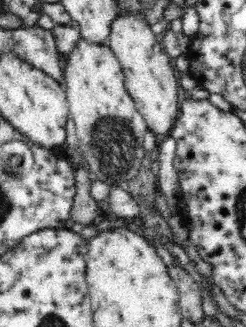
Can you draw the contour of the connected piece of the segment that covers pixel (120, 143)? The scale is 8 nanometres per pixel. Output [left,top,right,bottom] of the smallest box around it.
[62,39,147,186]

